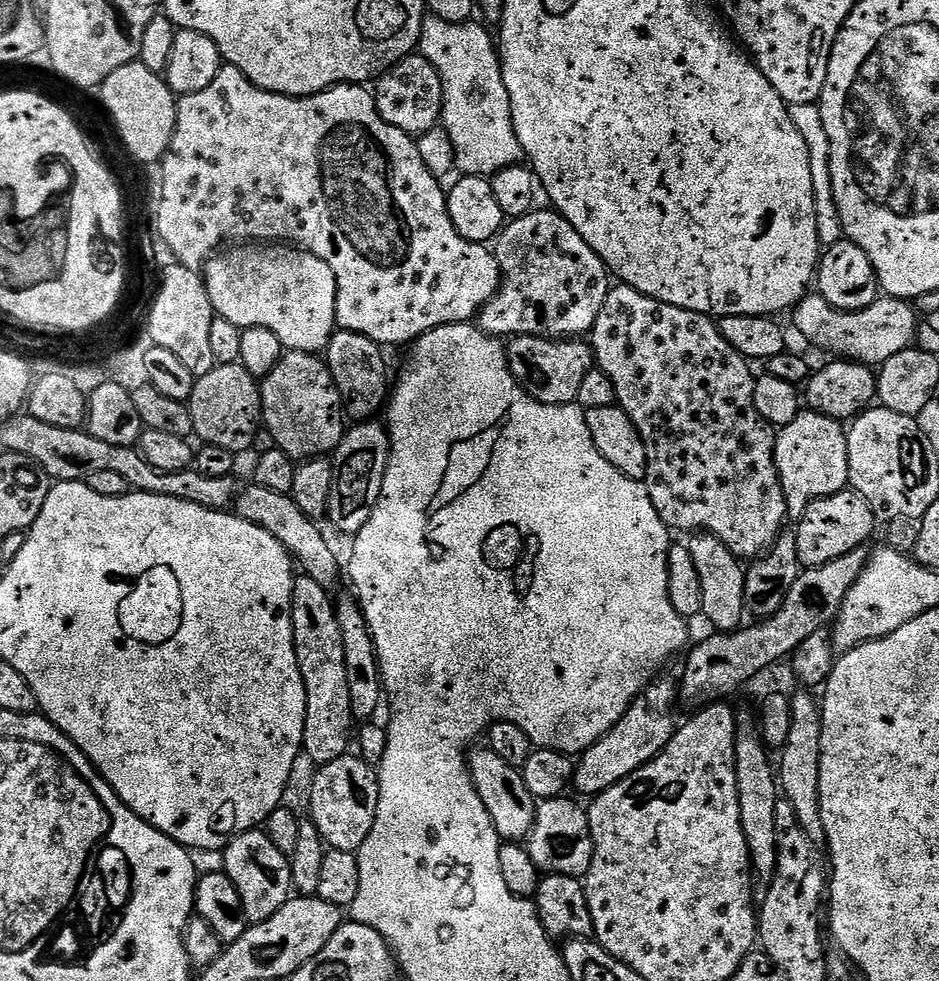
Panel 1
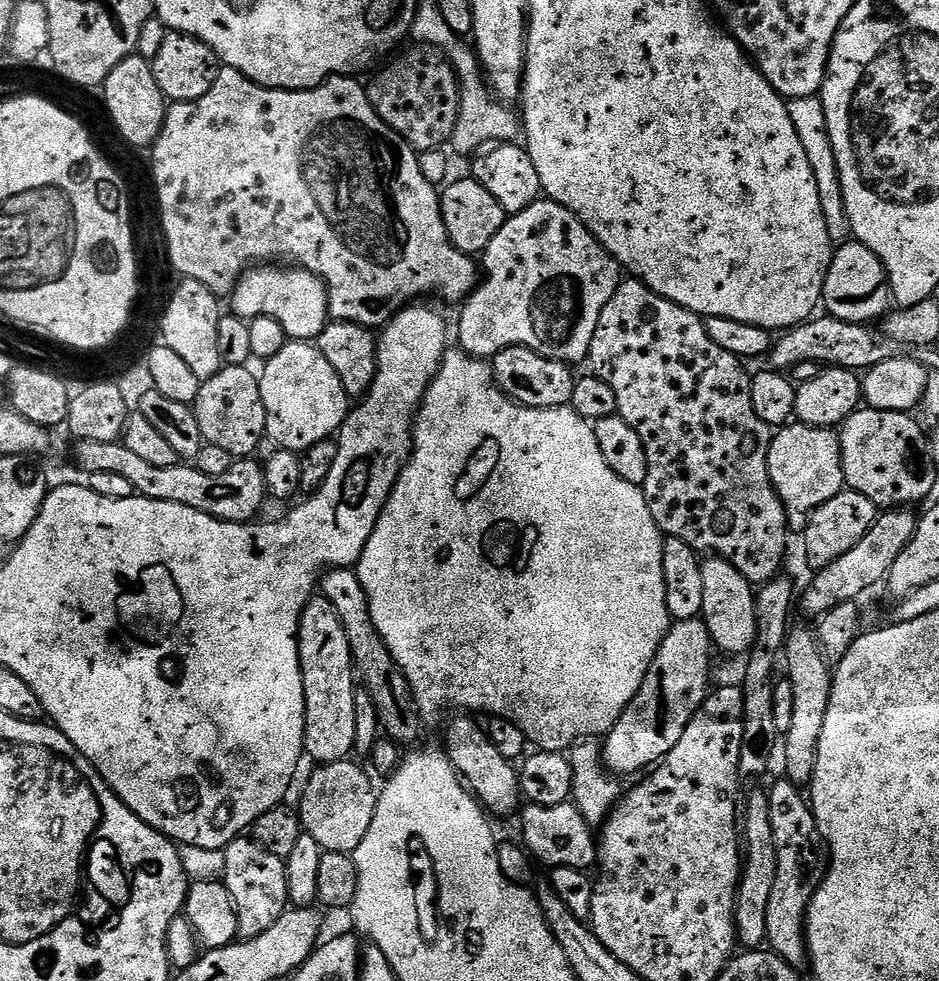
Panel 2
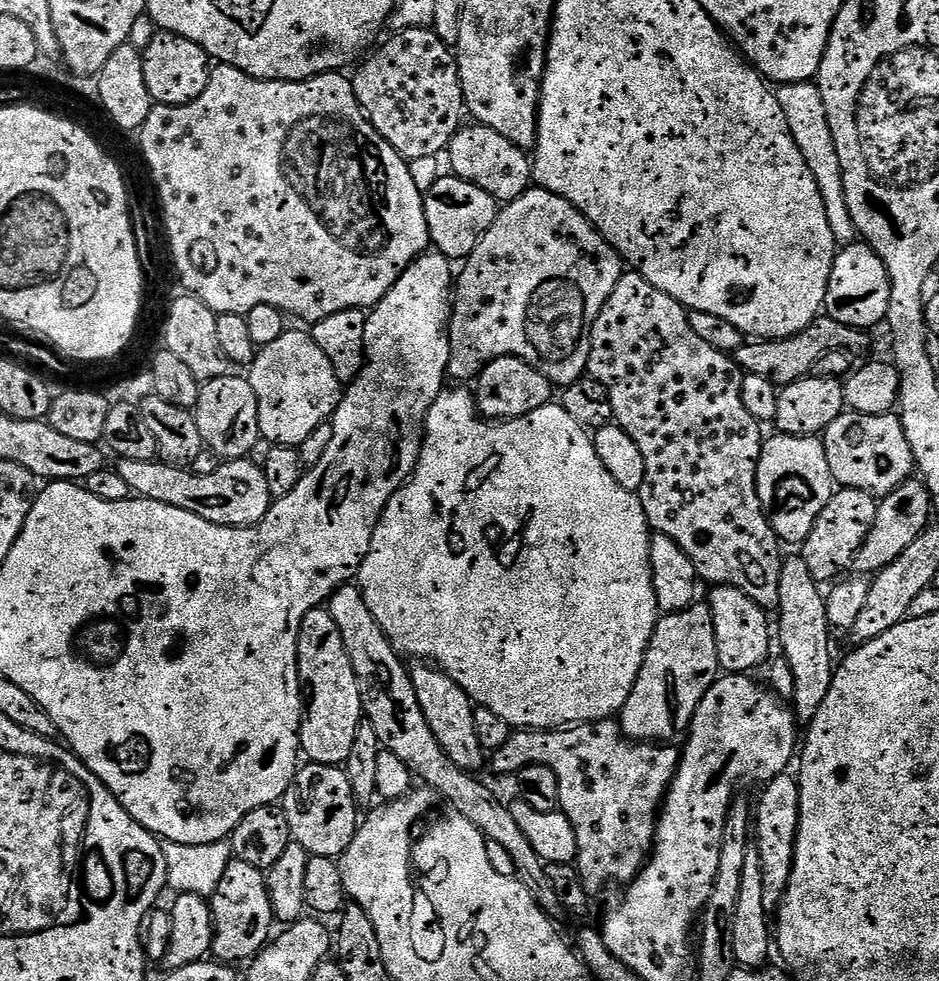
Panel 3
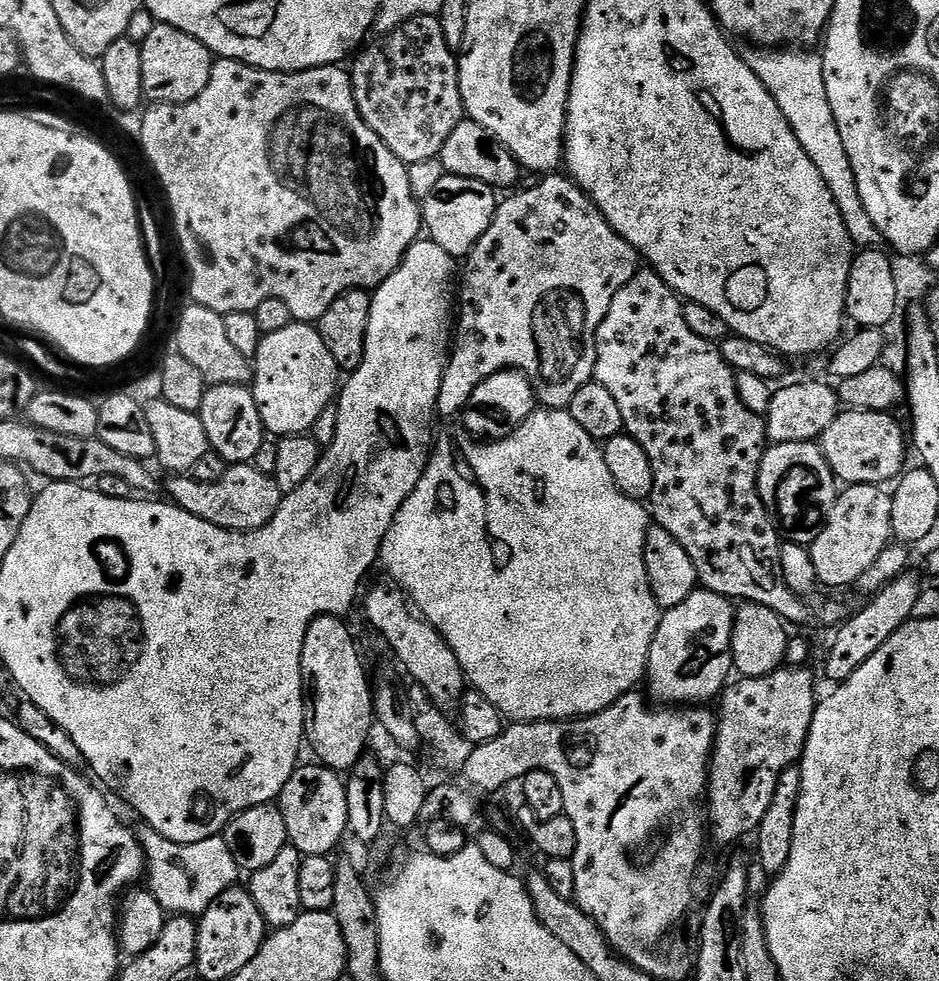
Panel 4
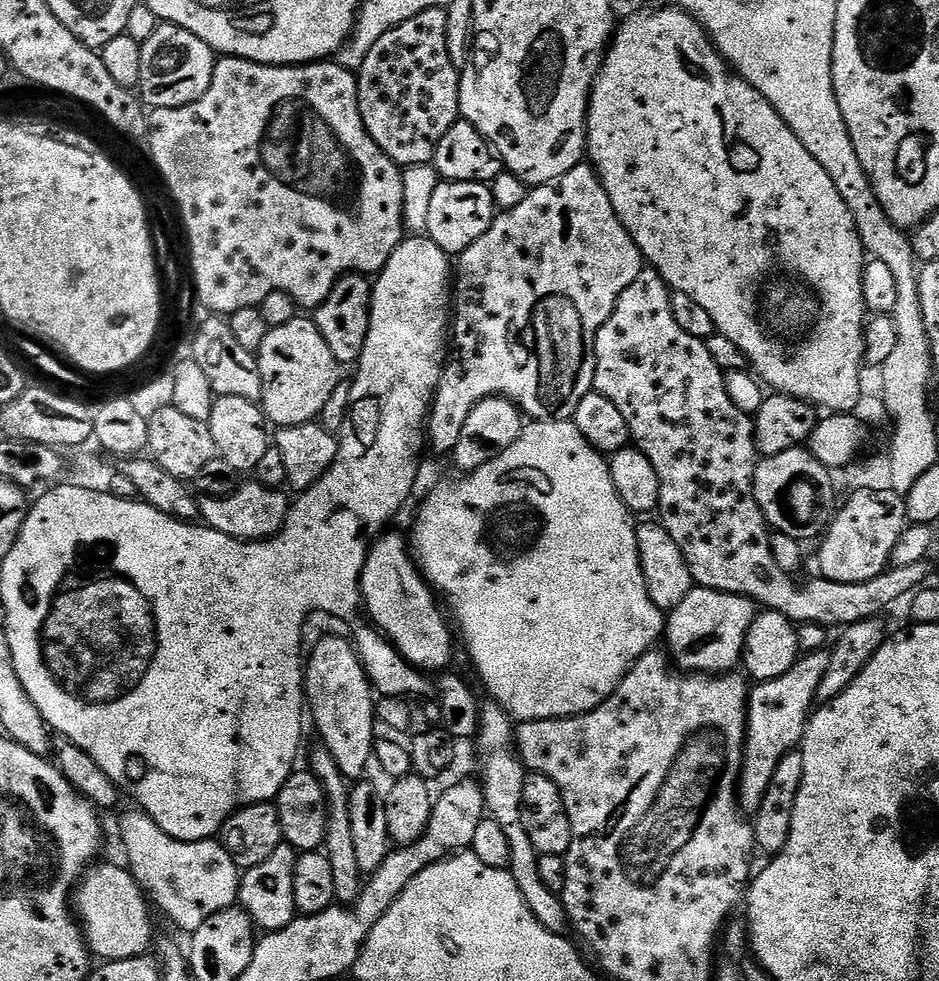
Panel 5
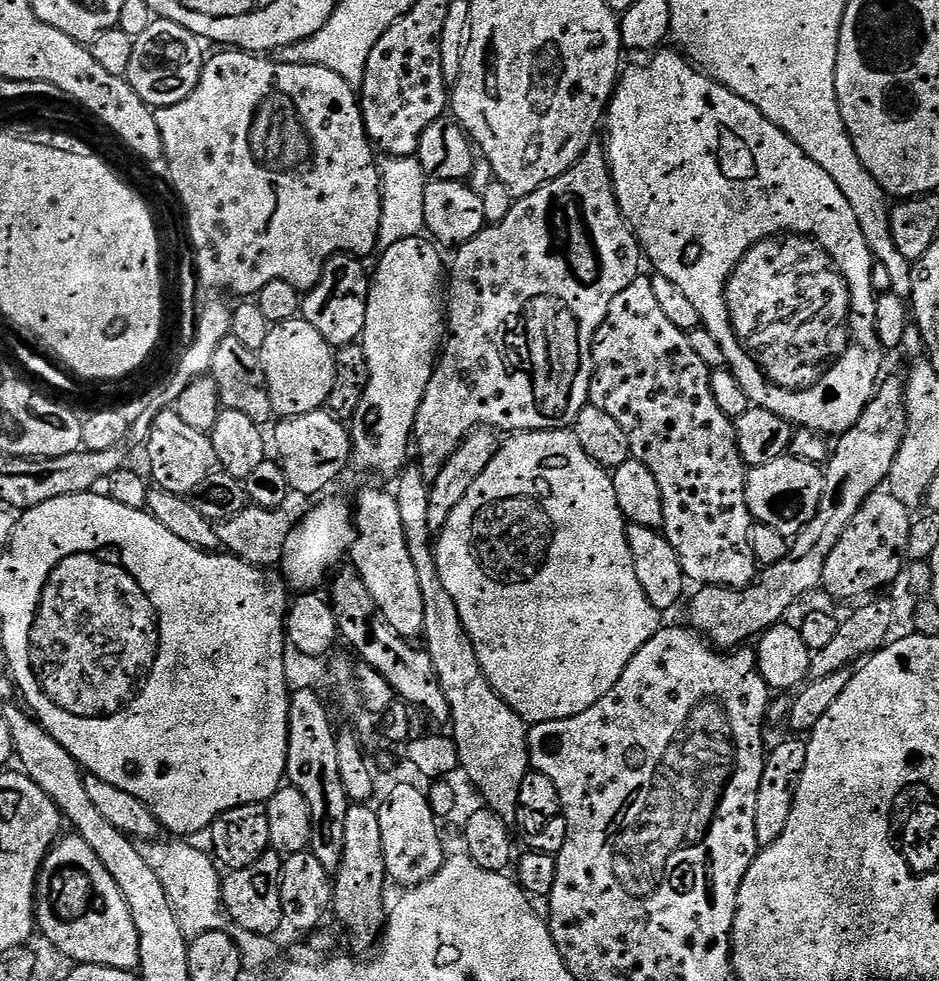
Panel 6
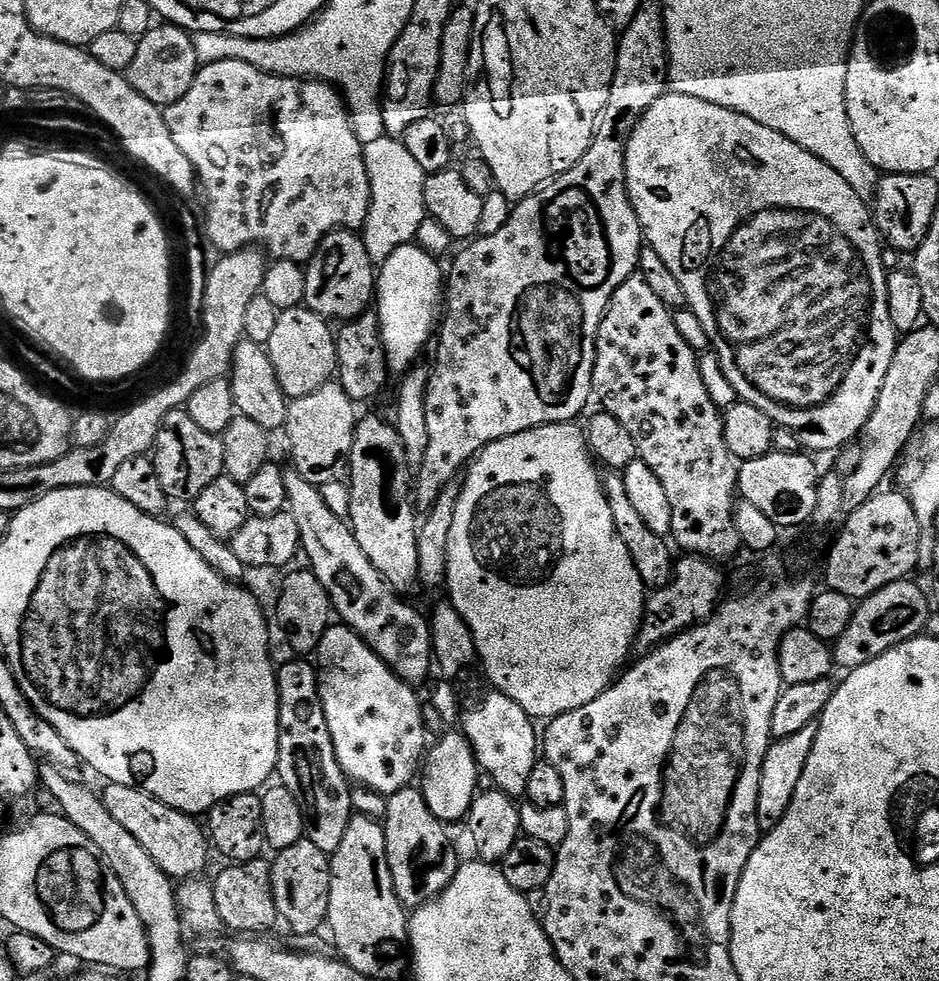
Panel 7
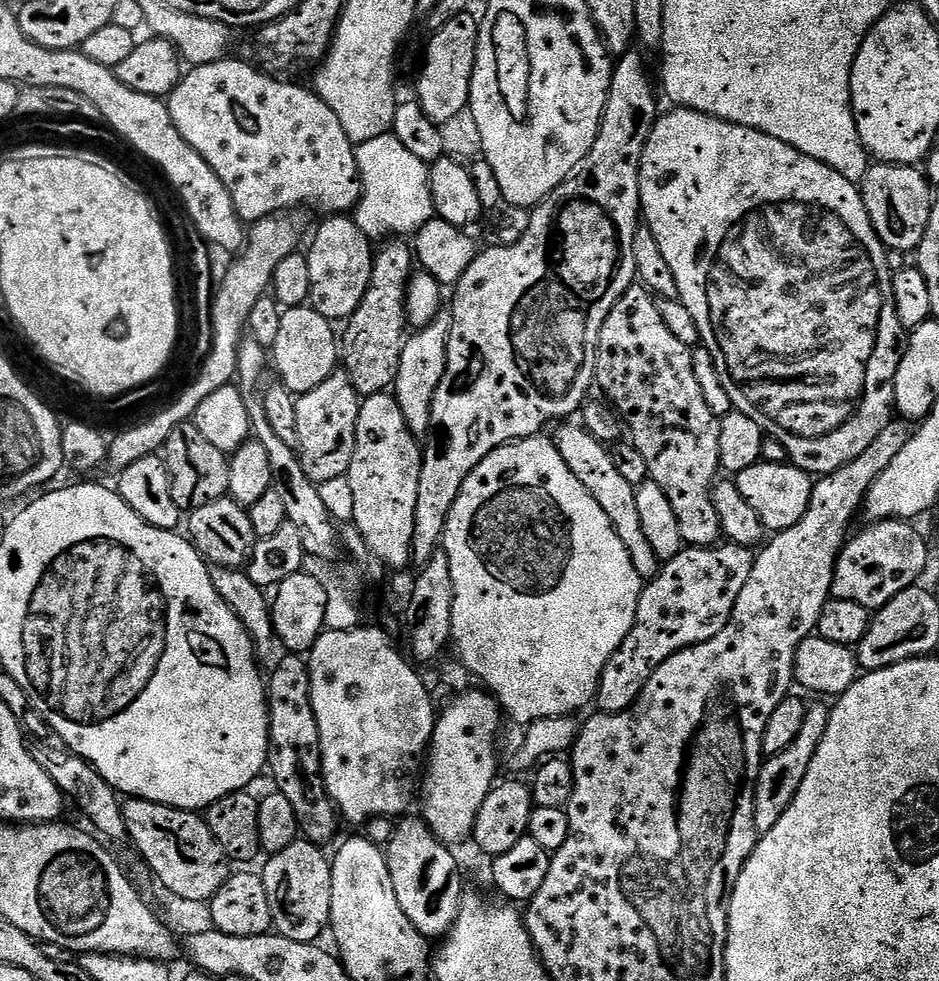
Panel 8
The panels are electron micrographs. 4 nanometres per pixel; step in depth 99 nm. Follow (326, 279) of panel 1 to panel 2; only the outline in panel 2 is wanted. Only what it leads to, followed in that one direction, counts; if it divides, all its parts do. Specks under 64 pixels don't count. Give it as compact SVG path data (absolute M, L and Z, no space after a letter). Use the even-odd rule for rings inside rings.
M252 266L240 277L230 297L231 311L249 322L259 316L282 322L289 341L312 342L322 334L328 314L328 290L323 280L299 266Z

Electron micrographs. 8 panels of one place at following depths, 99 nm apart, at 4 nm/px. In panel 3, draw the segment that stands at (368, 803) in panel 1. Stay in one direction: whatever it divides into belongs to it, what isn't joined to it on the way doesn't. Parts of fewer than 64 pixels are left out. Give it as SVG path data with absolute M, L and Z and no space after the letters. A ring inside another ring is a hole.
M305 763L305 768L295 773L294 786L289 788L282 807L290 822L292 838L300 844L309 857L343 857L358 831L356 807L358 801L343 767L334 764Z

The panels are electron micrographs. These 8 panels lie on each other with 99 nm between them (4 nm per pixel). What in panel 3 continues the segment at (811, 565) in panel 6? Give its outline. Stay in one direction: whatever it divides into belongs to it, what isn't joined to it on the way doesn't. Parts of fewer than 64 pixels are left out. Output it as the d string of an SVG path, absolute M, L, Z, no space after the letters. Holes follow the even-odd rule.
M697 602L681 612L661 615L656 622L652 641L648 643L648 653L642 662L642 670L638 674L634 690L618 713L618 722L628 739L637 742L672 742L675 741L675 736L683 737L689 731L706 690L714 686L721 672L718 642L714 634L714 618L707 603Z

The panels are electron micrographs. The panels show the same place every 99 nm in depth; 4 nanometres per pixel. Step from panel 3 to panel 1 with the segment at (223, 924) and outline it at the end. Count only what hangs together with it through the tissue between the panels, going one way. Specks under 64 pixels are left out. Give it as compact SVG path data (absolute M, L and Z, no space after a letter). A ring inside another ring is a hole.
M253 830L243 832L241 836L233 836L228 847L223 849L225 858L224 871L234 882L234 890L238 890L238 898L242 898L242 910L246 914L249 925L266 922L286 902L293 899L292 861L274 842L270 842L267 831Z

